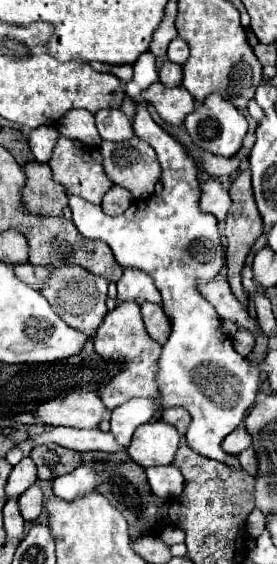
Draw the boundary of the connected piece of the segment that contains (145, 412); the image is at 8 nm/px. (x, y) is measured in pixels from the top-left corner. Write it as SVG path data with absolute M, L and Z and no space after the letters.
M143 53L137 61L131 65L103 65L103 63L93 63L91 65L95 71L99 73L111 73L115 75L117 79L121 79L124 86L124 92L127 96L133 99L137 104L137 111L135 117L133 117L133 129L135 129L135 135L143 141L147 141L157 157L159 157L159 164L161 165L161 181L163 183L163 191L157 193L153 199L145 199L145 201L135 201L133 207L129 205L129 209L117 217L111 217L111 215L105 215L101 207L93 207L93 203L81 199L81 197L75 197L75 195L69 195L69 207L73 211L73 217L75 217L75 227L77 231L87 237L87 239L99 239L99 241L105 241L111 251L113 251L113 257L115 261L121 265L121 267L135 267L143 273L147 273L153 281L155 281L155 287L159 289L161 297L163 297L163 309L167 313L167 317L171 319L171 335L167 339L167 343L163 345L163 351L161 351L161 357L157 361L157 387L159 387L159 401L155 399L129 399L127 403L115 407L111 411L111 433L103 433L99 429L69 429L69 427L53 427L51 431L41 431L39 435L33 435L31 437L31 443L33 447L37 445L47 445L47 443L57 443L57 445L63 445L67 449L75 449L79 453L83 451L105 451L105 453L115 453L123 447L129 445L135 429L139 425L145 425L153 419L155 411L159 411L159 407L167 409L167 407L185 407L191 415L191 427L188 427L186 433L187 445L199 453L199 455L205 455L209 459L215 459L215 461L223 461L231 467L239 467L239 461L237 457L225 453L221 449L221 441L225 435L229 435L233 429L237 429L237 425L245 419L245 413L247 409L251 407L251 403L255 401L255 395L257 395L257 389L259 389L259 369L249 365L249 361L245 357L241 357L233 345L231 345L231 337L223 335L219 329L219 315L217 311L201 297L201 293L197 291L197 283L207 283L211 279L215 279L219 275L219 269L223 267L223 251L225 251L225 239L223 235L219 233L217 229L217 219L209 213L203 213L199 209L199 195L201 195L201 187L199 187L199 181L197 181L197 167L195 167L195 161L185 153L183 145L179 141L175 141L171 135L167 135L149 115L147 111L146 102L141 97L144 89L147 89L153 82L159 80L158 71L156 67L156 58L153 53Z

